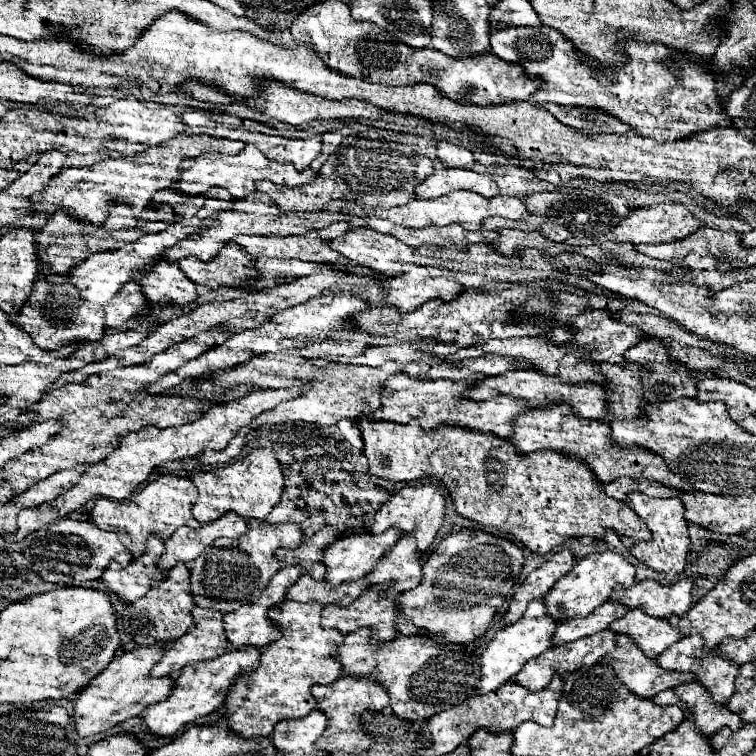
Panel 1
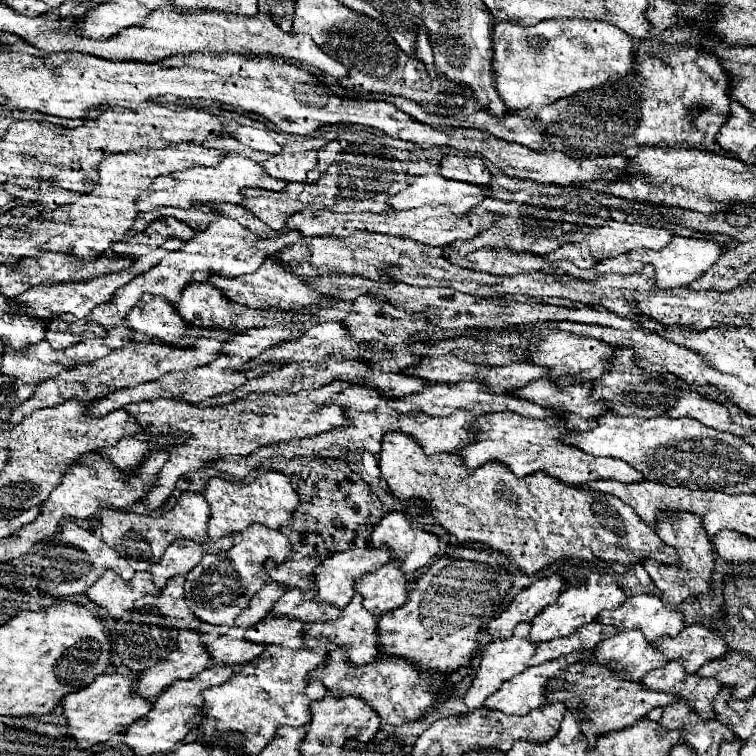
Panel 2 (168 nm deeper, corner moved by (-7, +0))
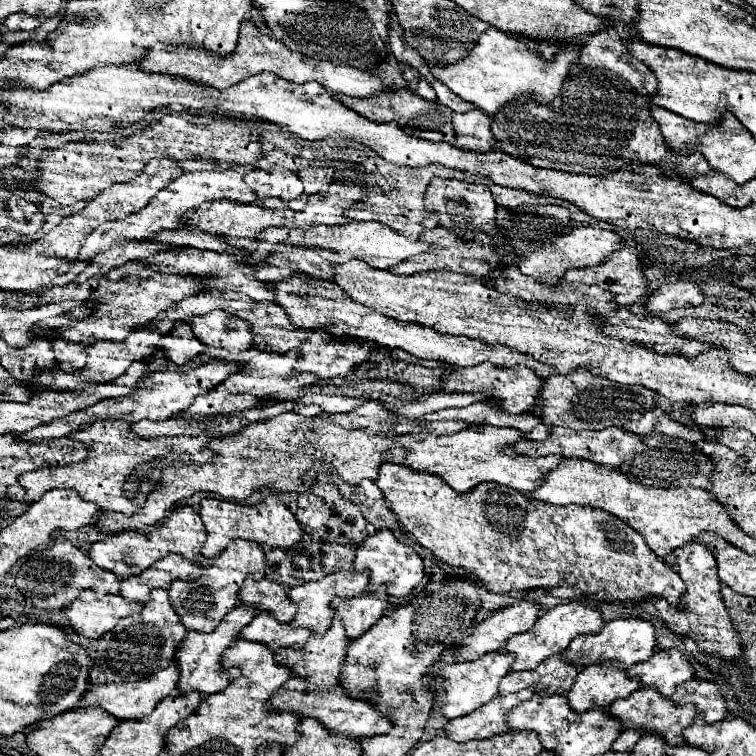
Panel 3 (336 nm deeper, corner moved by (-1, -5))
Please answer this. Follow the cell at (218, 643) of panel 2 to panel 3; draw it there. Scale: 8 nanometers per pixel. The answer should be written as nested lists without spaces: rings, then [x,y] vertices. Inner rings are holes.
[[[235,607],[229,615],[225,615],[219,625],[215,627],[215,630],[211,633],[197,633],[197,631],[189,631],[183,641],[179,643],[177,647],[177,653],[175,653],[175,661],[177,661],[177,669],[179,669],[179,681],[177,681],[177,693],[179,695],[187,695],[191,691],[197,691],[197,693],[205,693],[205,695],[211,695],[211,693],[217,693],[217,691],[223,691],[231,679],[239,677],[239,669],[231,669],[227,673],[221,673],[219,671],[219,659],[223,651],[230,647],[233,642],[238,639],[239,631],[257,615],[257,611],[251,611],[251,607]]]

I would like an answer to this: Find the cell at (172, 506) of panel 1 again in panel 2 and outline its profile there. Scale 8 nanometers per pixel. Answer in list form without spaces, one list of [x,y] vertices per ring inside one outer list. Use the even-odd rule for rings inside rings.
[[[183,492],[175,506],[171,510],[165,510],[161,516],[145,516],[135,514],[127,510],[115,510],[115,508],[101,508],[99,512],[99,536],[119,550],[123,556],[133,558],[151,558],[159,560],[165,552],[165,548],[179,540],[179,538],[191,538],[197,542],[207,542],[207,518],[209,518],[209,504],[199,492]]]

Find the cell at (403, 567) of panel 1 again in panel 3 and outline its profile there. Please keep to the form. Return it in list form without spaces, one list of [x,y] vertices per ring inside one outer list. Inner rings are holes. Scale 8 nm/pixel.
[[[365,593],[353,599],[335,599],[331,607],[335,609],[335,615],[341,619],[347,639],[357,639],[369,627],[373,627],[375,621],[381,619],[383,611],[387,609],[387,601],[371,593]]]

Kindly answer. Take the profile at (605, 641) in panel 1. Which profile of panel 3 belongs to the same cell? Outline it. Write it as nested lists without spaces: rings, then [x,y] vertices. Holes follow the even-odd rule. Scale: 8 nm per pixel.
[[[519,691],[519,695],[507,695],[507,697],[497,695],[471,715],[449,721],[443,727],[443,733],[445,737],[457,743],[467,743],[471,739],[489,739],[507,733],[507,711],[517,707],[521,701],[527,701],[529,697],[531,691]]]

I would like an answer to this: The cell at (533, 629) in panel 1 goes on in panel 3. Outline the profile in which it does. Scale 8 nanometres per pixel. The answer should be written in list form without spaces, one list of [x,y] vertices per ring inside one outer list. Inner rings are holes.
[[[491,653],[491,655],[483,655],[475,661],[467,661],[467,663],[453,663],[453,665],[441,665],[431,669],[427,675],[431,677],[431,691],[433,697],[441,703],[441,713],[445,719],[457,719],[457,717],[465,717],[469,713],[473,713],[477,707],[485,705],[487,701],[491,701],[497,695],[497,685],[499,679],[503,679],[509,673],[511,667],[511,655],[503,655],[503,653]]]

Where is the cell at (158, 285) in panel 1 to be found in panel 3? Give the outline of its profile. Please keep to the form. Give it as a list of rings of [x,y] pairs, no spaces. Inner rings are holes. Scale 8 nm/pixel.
[[[215,309],[209,315],[193,317],[189,321],[193,333],[211,349],[227,349],[227,351],[245,351],[253,347],[253,333],[247,321],[231,317],[223,309]]]

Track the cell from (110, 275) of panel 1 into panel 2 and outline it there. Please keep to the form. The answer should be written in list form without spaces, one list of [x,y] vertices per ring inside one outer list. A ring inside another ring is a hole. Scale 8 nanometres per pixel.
[[[111,272],[111,274],[103,274],[99,278],[89,278],[89,280],[81,280],[81,282],[49,282],[49,284],[41,284],[41,286],[33,286],[29,292],[17,296],[17,302],[21,302],[23,306],[29,308],[29,312],[43,320],[57,316],[57,314],[73,314],[75,318],[85,318],[97,304],[111,300],[113,292],[123,286],[125,282],[117,282],[121,278],[119,272]]]

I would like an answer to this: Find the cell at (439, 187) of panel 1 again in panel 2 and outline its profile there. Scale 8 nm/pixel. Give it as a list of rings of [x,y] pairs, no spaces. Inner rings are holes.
[[[425,174],[417,176],[417,180],[413,180],[407,190],[389,198],[389,204],[393,210],[447,204],[455,214],[463,214],[481,204],[487,198],[485,192],[485,186],[449,180],[441,174]]]

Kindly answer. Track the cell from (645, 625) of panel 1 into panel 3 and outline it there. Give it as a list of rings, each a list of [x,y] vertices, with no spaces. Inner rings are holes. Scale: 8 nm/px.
[[[585,667],[567,693],[569,707],[575,713],[609,707],[615,699],[623,699],[631,695],[631,691],[637,691],[637,685],[637,679],[627,679],[627,673],[615,667]]]

